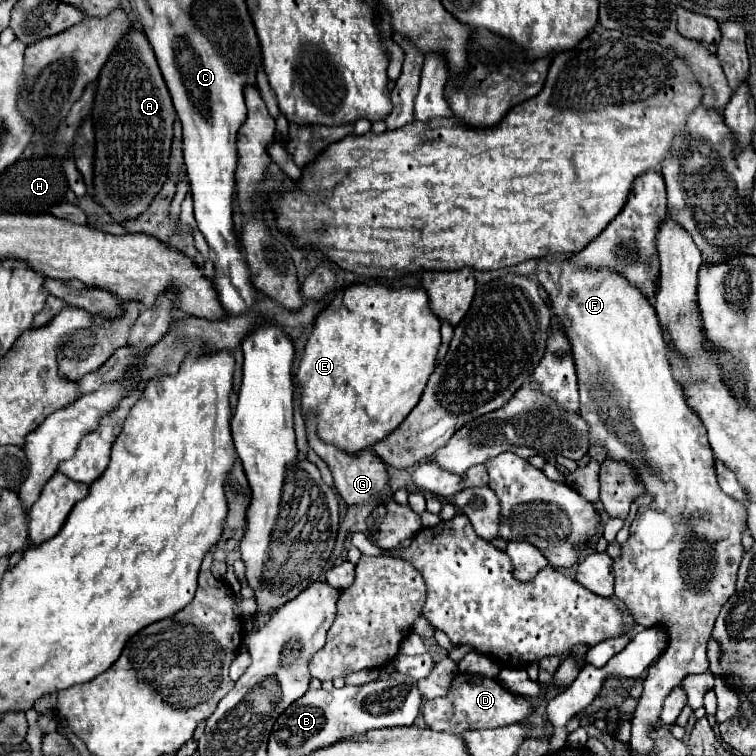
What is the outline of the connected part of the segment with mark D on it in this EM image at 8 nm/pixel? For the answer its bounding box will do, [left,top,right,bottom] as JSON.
[423,673,533,733]

